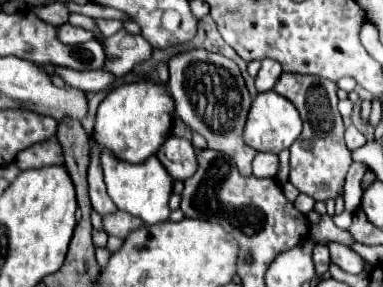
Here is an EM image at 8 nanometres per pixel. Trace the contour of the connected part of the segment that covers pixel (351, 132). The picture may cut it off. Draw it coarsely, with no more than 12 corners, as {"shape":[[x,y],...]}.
{"shape":[[355,126],[345,130],[349,150],[357,150],[367,138]]}

